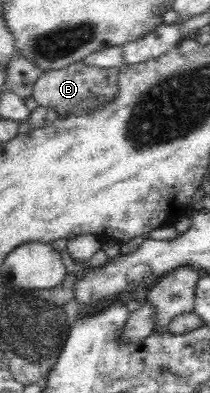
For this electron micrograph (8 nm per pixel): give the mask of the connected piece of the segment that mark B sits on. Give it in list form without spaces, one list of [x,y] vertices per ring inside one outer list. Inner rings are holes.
[[[83,61],[71,63],[57,70],[43,71],[34,81],[31,96],[40,107],[50,107],[58,113],[58,118],[72,116],[72,113],[84,113],[84,109],[92,109],[92,105],[100,105],[100,101],[108,101],[112,93],[116,93],[116,81],[119,68],[100,68],[86,65]]]

